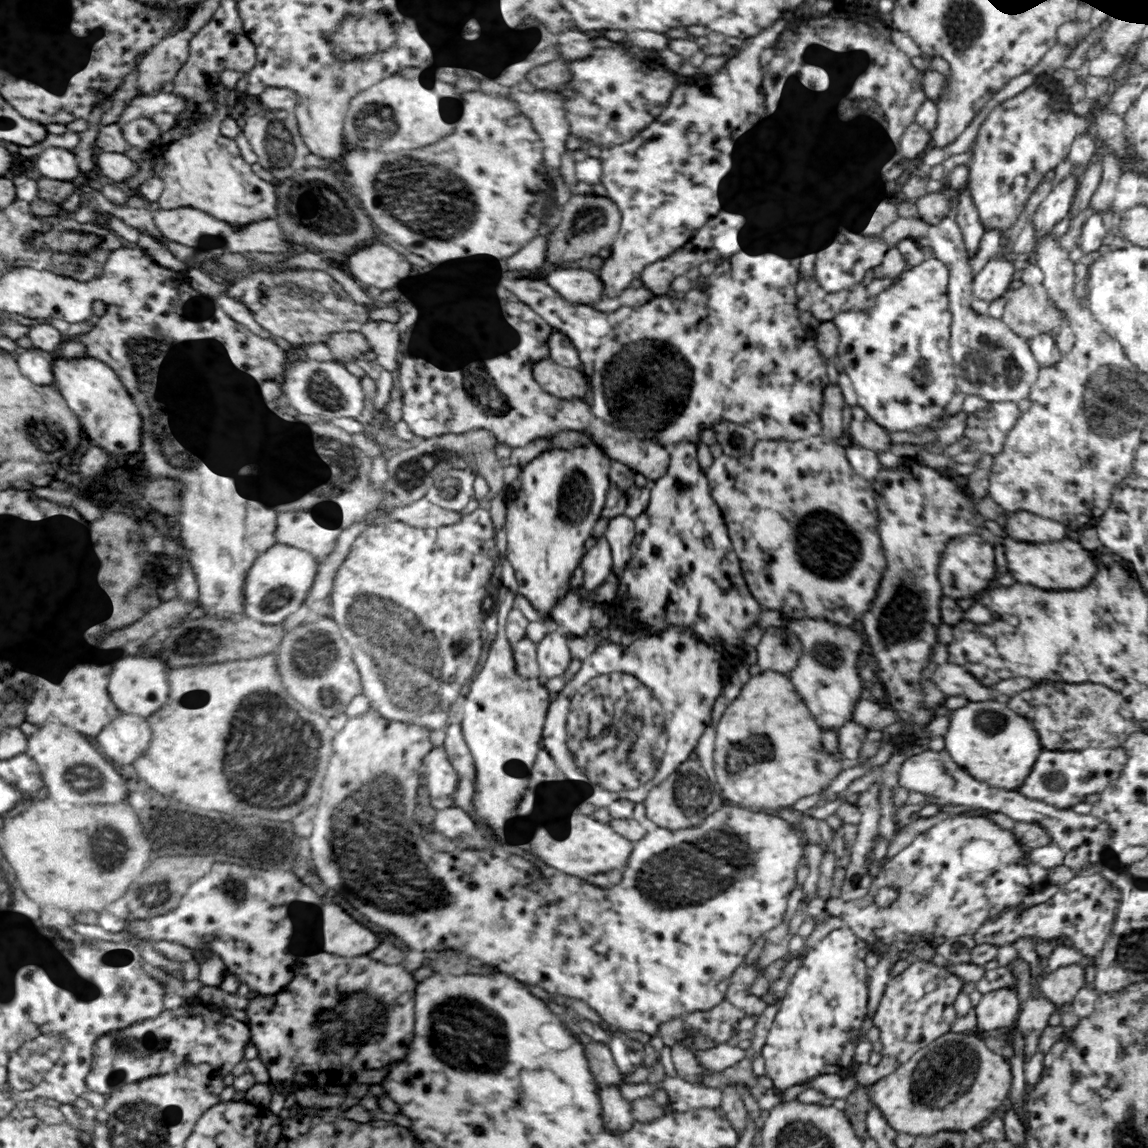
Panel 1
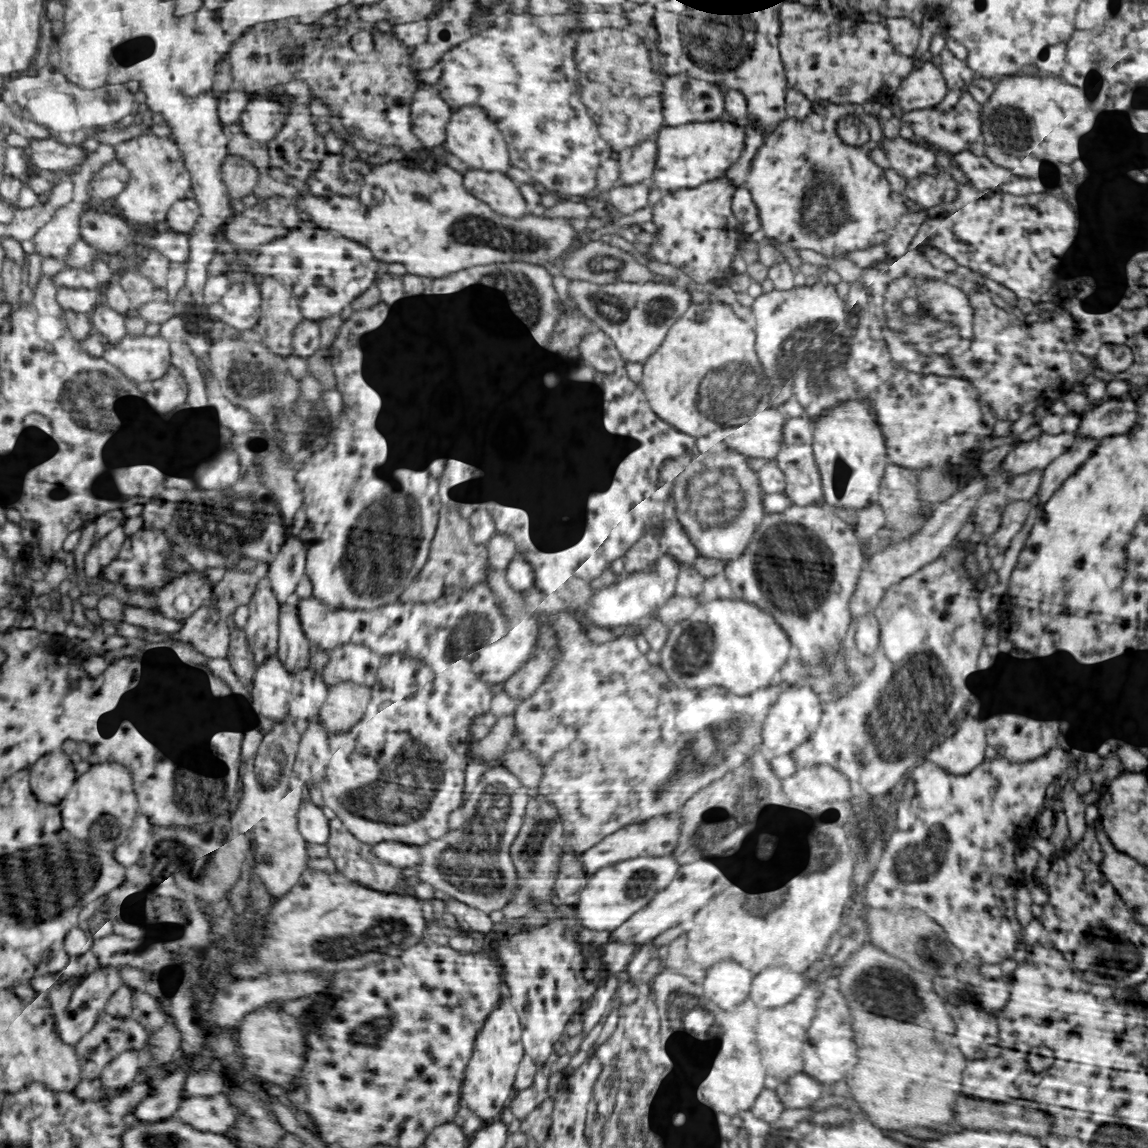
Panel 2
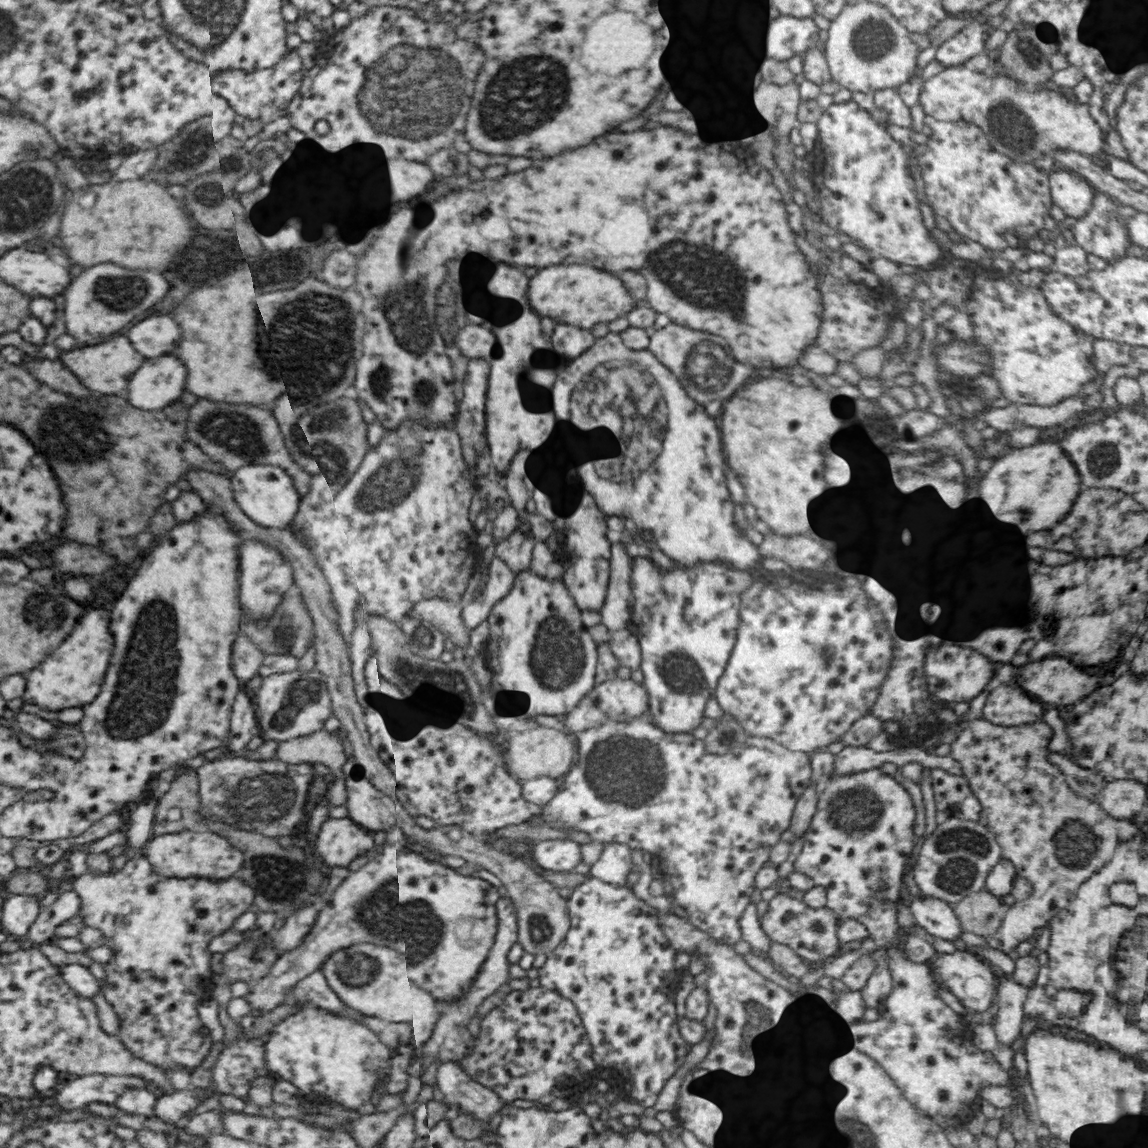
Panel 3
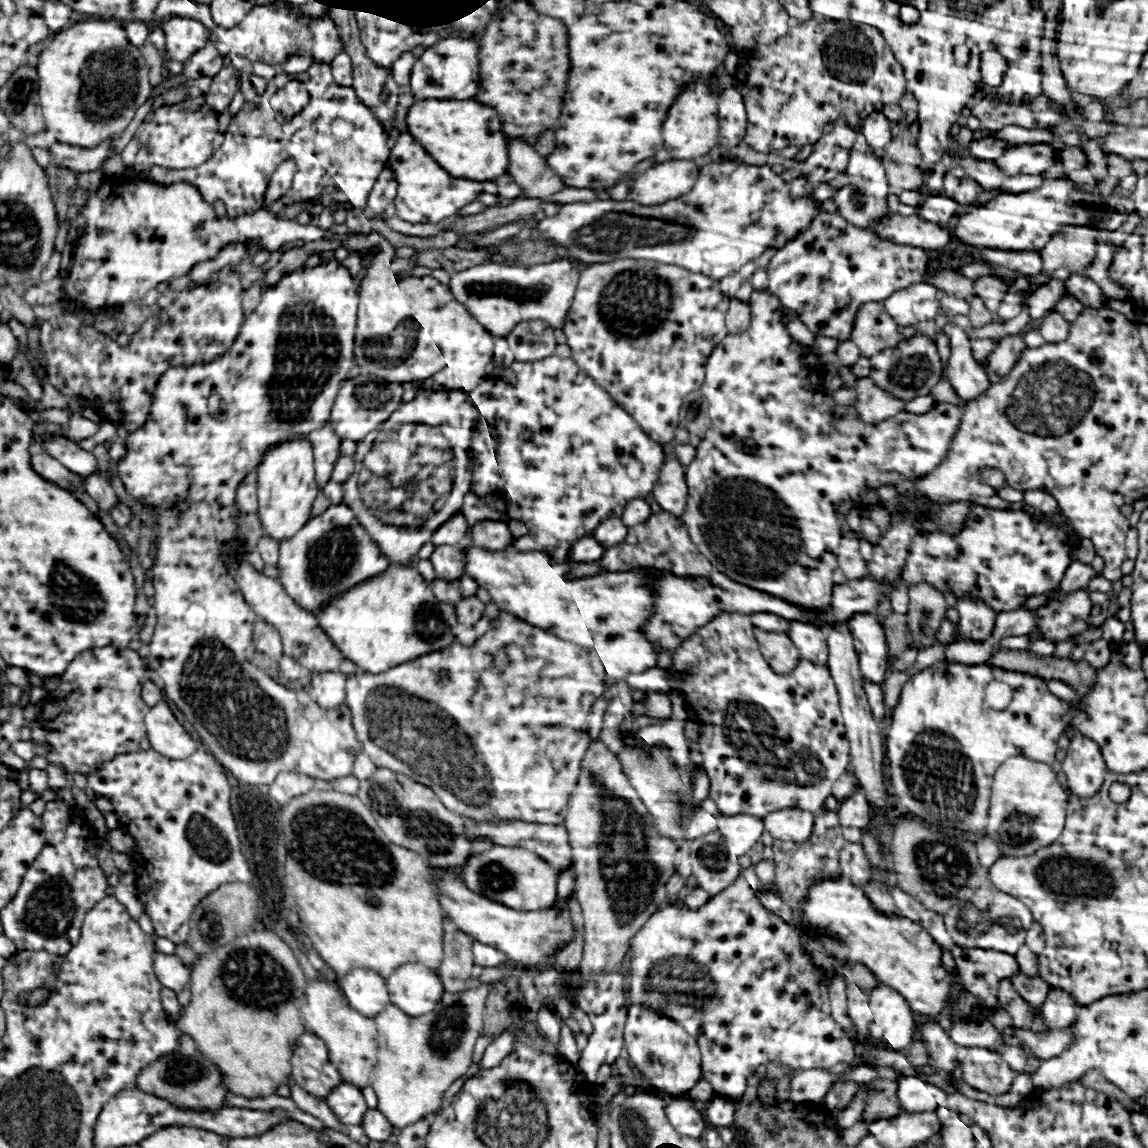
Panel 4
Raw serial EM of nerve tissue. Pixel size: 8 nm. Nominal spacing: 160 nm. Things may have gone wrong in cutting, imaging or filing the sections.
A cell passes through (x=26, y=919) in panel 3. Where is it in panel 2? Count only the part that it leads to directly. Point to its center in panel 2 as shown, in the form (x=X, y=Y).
(x=212, y=1115)

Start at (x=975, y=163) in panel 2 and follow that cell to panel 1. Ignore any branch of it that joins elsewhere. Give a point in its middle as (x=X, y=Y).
(x=879, y=1130)

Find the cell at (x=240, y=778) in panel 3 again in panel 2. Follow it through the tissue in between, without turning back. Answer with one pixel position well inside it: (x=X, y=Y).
(x=357, y=863)

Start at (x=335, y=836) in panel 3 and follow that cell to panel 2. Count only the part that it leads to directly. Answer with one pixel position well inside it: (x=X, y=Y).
(x=314, y=827)

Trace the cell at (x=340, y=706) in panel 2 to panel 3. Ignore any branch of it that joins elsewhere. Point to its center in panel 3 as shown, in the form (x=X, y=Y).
(x=547, y=752)

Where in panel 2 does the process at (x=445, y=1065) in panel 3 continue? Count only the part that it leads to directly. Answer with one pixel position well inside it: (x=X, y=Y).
(x=52, y=776)

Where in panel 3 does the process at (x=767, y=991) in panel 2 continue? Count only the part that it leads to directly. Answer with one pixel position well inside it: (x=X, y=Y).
(x=154, y=336)

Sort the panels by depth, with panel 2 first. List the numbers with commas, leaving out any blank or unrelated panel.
2, 4, 1, 3

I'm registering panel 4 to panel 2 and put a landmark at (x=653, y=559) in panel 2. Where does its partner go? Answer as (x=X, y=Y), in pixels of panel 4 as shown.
(x=470, y=530)

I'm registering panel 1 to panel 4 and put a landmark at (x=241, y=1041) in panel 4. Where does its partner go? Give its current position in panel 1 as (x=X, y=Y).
(x=32, y=854)

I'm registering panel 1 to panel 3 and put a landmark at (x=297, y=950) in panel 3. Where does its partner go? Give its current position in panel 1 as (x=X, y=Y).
(x=321, y=142)

